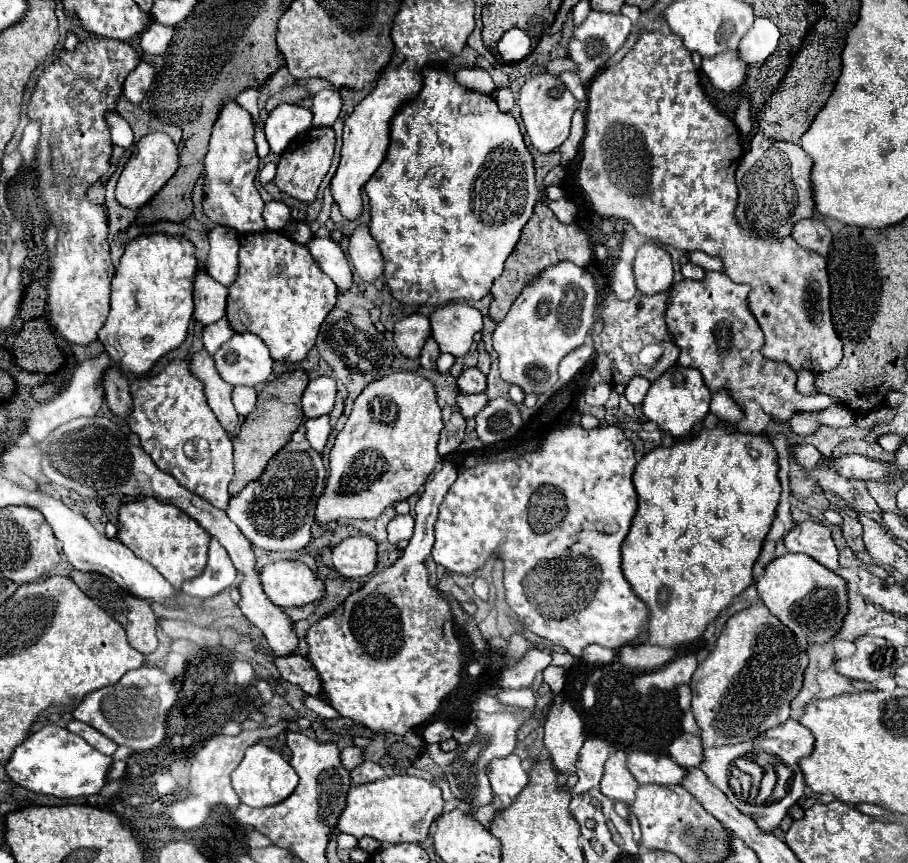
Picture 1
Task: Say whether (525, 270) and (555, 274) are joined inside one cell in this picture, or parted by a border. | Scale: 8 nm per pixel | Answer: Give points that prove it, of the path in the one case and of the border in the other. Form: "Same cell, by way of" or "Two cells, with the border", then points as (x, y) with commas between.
Two cells, with the border (497, 322), (503, 320), (509, 308), (517, 299), (517, 296), (521, 294), (522, 289), (542, 269), (562, 261), (574, 262), (577, 266), (582, 267)

